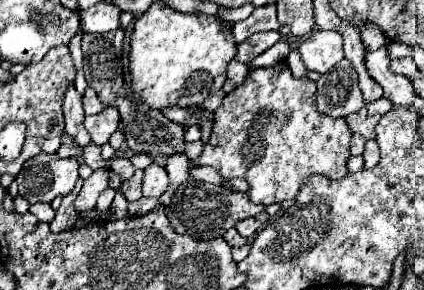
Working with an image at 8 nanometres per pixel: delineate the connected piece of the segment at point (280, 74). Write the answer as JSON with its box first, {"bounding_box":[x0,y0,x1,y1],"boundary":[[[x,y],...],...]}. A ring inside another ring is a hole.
{"bounding_box":[200,62,352,204],"boundary":[[[276,62],[274,66],[268,66],[268,68],[252,68],[248,70],[248,76],[244,78],[244,82],[234,88],[230,94],[224,96],[220,108],[216,108],[214,112],[214,120],[212,120],[212,136],[210,136],[210,142],[206,144],[204,148],[204,154],[200,158],[200,164],[204,166],[212,166],[216,172],[220,172],[222,178],[246,178],[248,184],[250,184],[250,190],[248,190],[248,196],[252,202],[258,202],[258,204],[274,204],[274,202],[284,202],[284,200],[292,200],[296,196],[296,192],[300,190],[300,184],[304,178],[312,176],[312,174],[320,174],[320,176],[326,176],[330,180],[338,180],[338,178],[344,178],[348,174],[348,168],[346,168],[346,160],[350,158],[350,152],[348,152],[348,146],[350,146],[350,138],[352,138],[352,130],[348,128],[346,120],[344,118],[330,118],[330,116],[324,116],[316,110],[316,82],[308,80],[308,78],[300,78],[296,80],[292,74],[290,74],[290,66],[288,62]]]}

